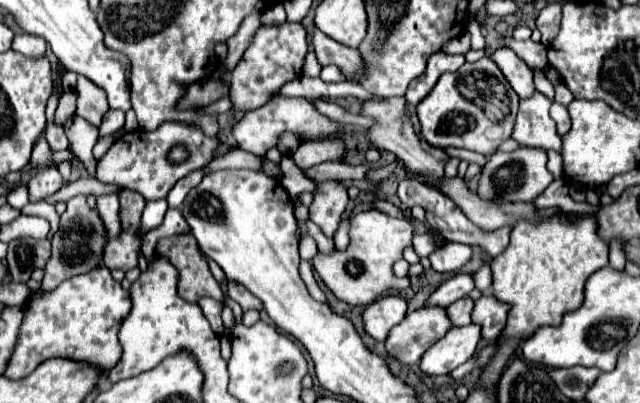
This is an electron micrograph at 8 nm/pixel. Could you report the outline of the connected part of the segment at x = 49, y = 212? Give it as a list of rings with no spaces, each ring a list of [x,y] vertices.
[[[36,202],[36,204],[26,204],[24,208],[22,208],[22,212],[24,214],[32,214],[32,216],[42,216],[42,218],[46,218],[48,222],[50,222],[50,234],[48,234],[48,240],[52,240],[52,236],[54,236],[54,232],[58,230],[58,220],[60,220],[60,216],[56,214],[56,208],[52,206],[52,204],[48,204],[48,202]]]

